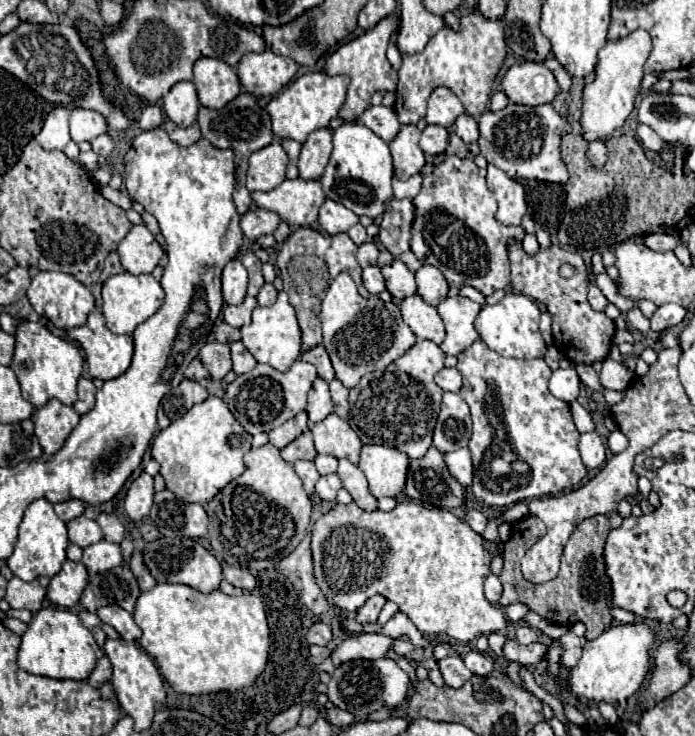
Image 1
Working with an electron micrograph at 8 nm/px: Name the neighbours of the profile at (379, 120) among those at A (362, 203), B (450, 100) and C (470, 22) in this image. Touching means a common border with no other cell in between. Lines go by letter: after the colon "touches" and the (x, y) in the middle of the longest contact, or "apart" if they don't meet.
A: touches (373, 132)
B: apart
C: touches (397, 116)

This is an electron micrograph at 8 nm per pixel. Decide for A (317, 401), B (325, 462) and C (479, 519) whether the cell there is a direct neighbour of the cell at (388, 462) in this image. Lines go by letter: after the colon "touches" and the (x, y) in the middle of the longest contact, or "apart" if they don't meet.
A: apart
B: apart
C: apart

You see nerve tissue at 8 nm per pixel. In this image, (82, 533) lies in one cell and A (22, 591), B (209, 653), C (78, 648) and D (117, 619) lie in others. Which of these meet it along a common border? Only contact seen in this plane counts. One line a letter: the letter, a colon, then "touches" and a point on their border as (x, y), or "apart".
A: apart
B: apart
C: apart
D: apart

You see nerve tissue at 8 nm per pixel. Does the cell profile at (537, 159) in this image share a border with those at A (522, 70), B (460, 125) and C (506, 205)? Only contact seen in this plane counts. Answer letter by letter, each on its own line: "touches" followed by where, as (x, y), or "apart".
A: touches (529, 105)
B: touches (478, 129)
C: touches (503, 171)

